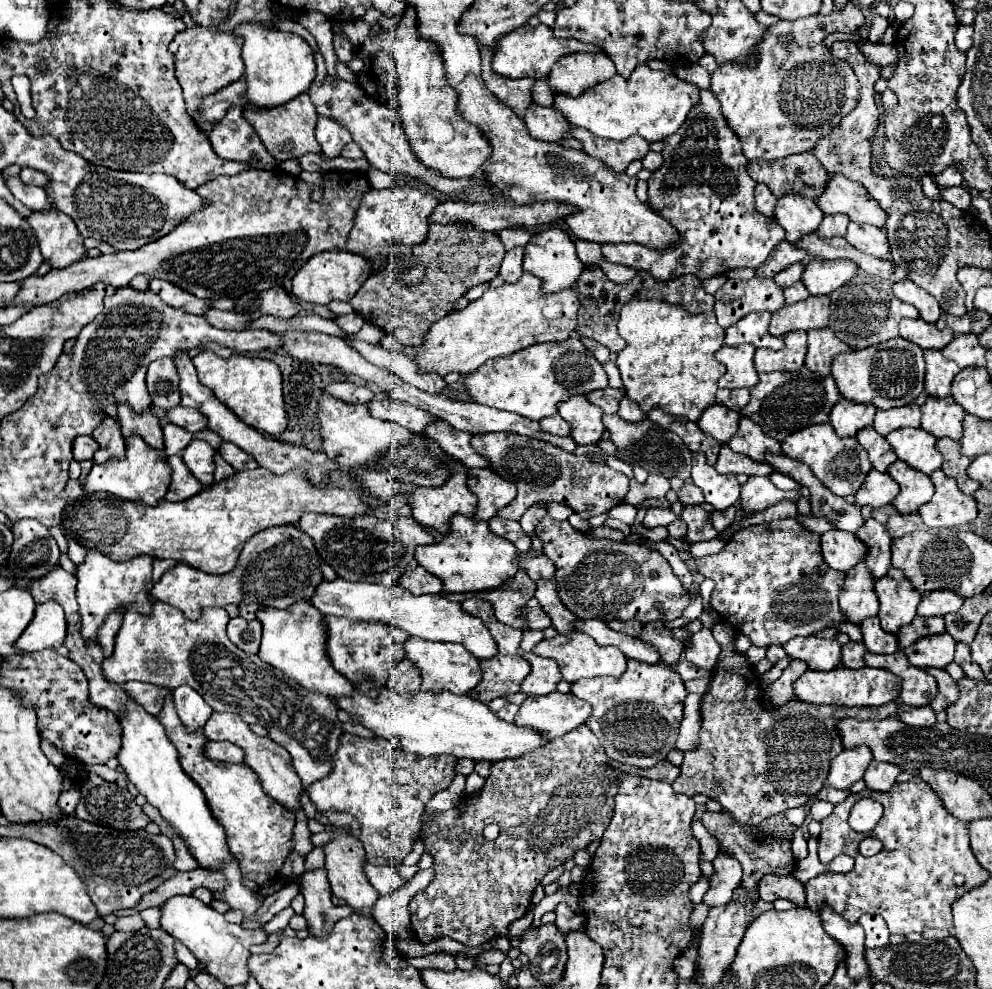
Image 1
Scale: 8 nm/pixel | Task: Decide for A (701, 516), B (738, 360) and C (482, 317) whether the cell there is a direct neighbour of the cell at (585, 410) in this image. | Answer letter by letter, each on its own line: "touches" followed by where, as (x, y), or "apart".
A: apart
B: apart
C: apart

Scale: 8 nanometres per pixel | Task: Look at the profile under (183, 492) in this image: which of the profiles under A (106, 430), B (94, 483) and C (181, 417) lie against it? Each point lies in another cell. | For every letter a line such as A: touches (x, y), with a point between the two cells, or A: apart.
A: apart
B: touches (170, 477)
C: apart

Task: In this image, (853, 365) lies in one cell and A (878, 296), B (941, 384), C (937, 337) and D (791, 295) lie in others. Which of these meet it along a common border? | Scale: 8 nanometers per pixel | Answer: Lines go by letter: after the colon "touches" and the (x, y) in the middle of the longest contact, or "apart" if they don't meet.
A: touches (874, 343)
B: touches (924, 369)
C: touches (911, 341)
D: apart

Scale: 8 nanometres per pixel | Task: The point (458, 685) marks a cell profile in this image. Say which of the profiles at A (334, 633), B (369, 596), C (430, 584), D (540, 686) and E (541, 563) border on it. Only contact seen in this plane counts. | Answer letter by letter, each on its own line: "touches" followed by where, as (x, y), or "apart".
A: touches (404, 649)
B: touches (448, 642)
C: apart
D: apart
E: apart

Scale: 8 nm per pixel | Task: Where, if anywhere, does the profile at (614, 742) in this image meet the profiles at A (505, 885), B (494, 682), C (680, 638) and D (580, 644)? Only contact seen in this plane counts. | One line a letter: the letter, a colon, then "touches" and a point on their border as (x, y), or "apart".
A: touches (599, 742)
B: apart
C: touches (666, 664)
D: touches (603, 675)

